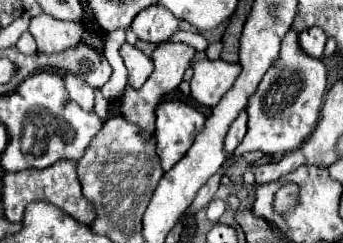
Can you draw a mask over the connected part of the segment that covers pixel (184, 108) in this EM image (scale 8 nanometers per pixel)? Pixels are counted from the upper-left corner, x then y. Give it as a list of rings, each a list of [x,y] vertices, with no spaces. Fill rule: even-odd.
[[[168,99],[168,101],[162,101],[158,105],[154,135],[156,135],[156,151],[158,151],[158,157],[160,157],[164,171],[170,171],[188,153],[196,135],[204,129],[204,123],[206,123],[206,117],[196,107],[192,107],[184,101]]]

